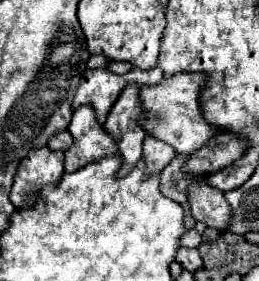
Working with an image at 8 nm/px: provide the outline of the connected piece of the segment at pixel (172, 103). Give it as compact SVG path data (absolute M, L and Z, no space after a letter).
M177 73L173 77L165 77L155 87L141 89L141 103L147 109L147 121L141 121L145 131L173 145L179 153L193 153L201 149L213 135L221 133L215 125L207 123L201 111L201 89L205 87L205 73Z

